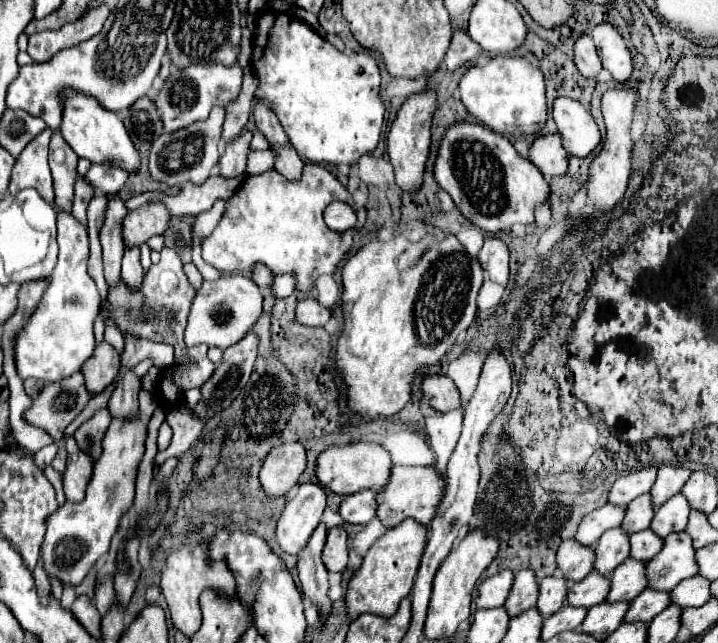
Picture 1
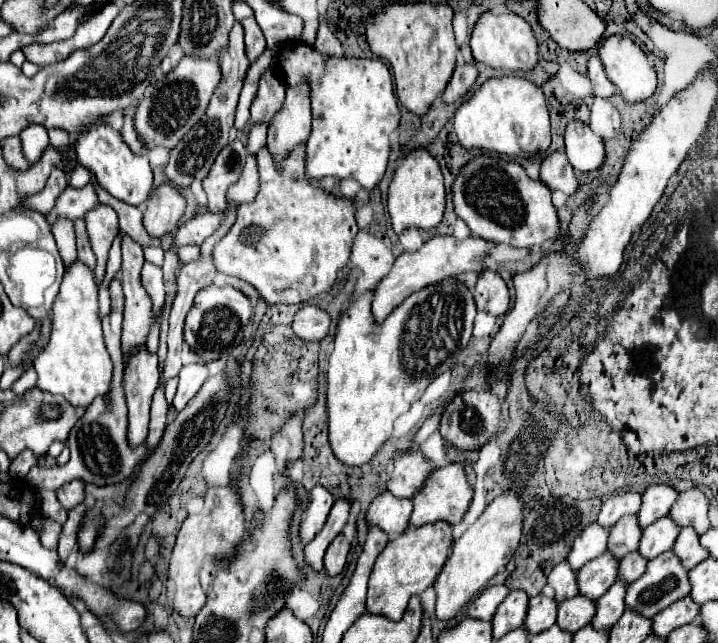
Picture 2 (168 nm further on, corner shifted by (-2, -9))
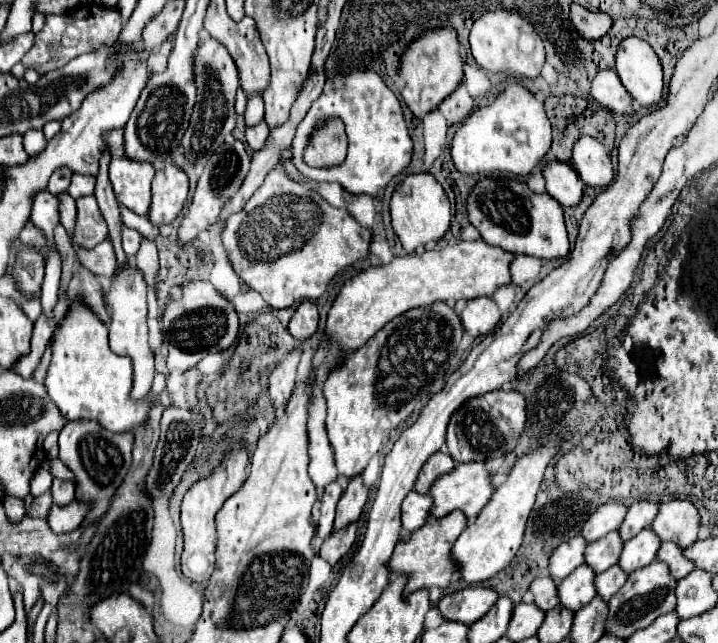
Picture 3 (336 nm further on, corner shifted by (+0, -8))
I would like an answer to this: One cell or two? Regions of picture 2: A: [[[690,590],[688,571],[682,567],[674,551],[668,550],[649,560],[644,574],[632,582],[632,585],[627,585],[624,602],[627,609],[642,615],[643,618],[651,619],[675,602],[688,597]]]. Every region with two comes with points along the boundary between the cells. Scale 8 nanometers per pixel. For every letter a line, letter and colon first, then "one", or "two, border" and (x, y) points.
A: one

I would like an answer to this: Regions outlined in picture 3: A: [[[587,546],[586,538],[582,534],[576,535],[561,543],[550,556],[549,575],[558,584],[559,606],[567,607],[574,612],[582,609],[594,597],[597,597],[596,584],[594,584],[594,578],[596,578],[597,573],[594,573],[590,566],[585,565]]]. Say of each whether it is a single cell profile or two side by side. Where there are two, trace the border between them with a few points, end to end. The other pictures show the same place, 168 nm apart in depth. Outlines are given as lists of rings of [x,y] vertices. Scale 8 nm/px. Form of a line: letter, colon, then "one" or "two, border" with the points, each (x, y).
A: two, border (584, 564), (575, 568), (559, 584)

